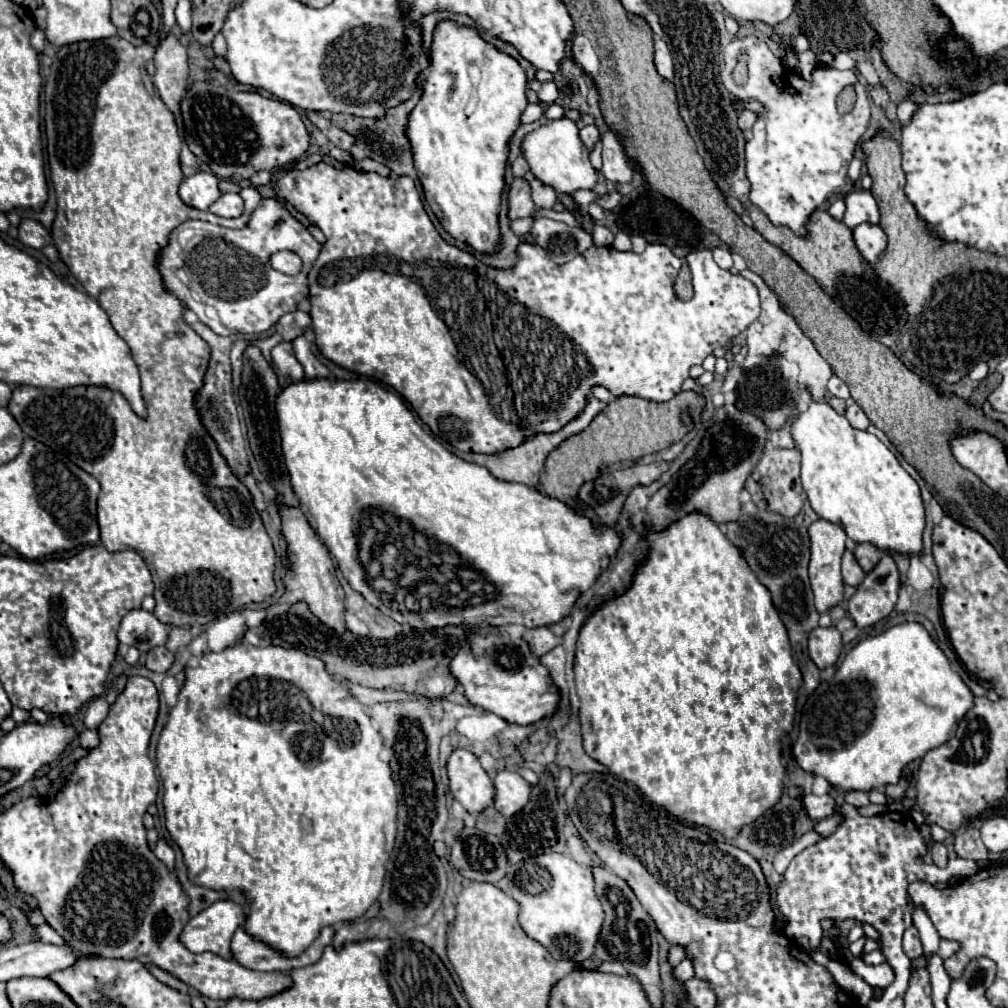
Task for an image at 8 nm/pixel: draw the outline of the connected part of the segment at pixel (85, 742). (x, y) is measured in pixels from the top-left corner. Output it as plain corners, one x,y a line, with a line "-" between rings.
83,730
79,734
79,744
81,746
87,746
87,748
95,748
99,744
99,736
97,736
97,730

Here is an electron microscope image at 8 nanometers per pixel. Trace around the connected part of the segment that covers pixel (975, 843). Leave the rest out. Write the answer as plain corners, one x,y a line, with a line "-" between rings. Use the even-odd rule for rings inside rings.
967,826
965,830
955,834
955,852
959,858
967,860
987,860
989,850
981,842
979,830
975,826

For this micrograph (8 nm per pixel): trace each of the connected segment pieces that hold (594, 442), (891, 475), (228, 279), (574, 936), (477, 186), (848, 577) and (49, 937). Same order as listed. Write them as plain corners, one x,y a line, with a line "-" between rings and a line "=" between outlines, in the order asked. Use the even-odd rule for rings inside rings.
681,392
669,402
661,402
661,404
647,402
641,398
613,400
607,406
607,410
599,414
583,434
563,442
563,446
559,446
549,454
545,462
545,470
539,480
539,490
551,498
571,504
577,498
579,488
585,482
595,480
601,468
615,466
617,462
639,460
647,454
665,450
671,444
679,442
689,432
681,420
681,412
685,408
697,406
699,402
703,402
703,396
699,396
697,392
=
803,388
795,402
807,404
805,412
795,414
791,438
801,452
801,482
811,508
839,524
857,544
875,542
883,550
919,554
925,508
917,482
901,468
895,454
875,434
853,428
827,402
815,402
811,390
=
263,198
253,210
247,226
239,230
221,228
201,220
187,220
177,230
193,232
187,240
185,272
189,276
189,288
197,298
185,298
185,304
215,334
231,336
265,332
275,326
283,314
295,312
297,302
309,296
307,274
319,256
321,244
277,198
-
293,248
303,260
301,272
295,276
273,272
269,264
271,254
=
557,852
541,854
529,860
523,860
515,866
509,868
509,894
519,902
519,922
525,934
533,940
537,940
541,946
549,950
549,954
555,960
571,960
575,964
581,964
583,960
591,958
595,950
595,942
599,938
599,926
603,924
603,908
599,906
599,898
595,898
595,884
593,884
593,874
587,866
581,866
573,858
=
451,20
437,22
431,42
429,76
419,102
407,118
405,136
411,144
415,170
427,204
453,238
467,242
483,254
491,254
499,242
499,206
505,186
507,144
521,124
521,114
527,106
525,92
527,76
515,58
485,42
471,26
=
845,550
845,554
843,554
843,582
857,588
863,582
863,578
865,578
865,572
855,562
853,552
851,550
=
43,924
43,926
37,926
35,928
35,934
41,942
51,942
51,944
63,944
65,940
49,926
49,924

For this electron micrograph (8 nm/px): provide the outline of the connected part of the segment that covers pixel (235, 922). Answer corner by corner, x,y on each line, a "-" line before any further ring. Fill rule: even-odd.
221,900
191,918
179,934
179,940
189,952
209,950
231,960
229,942
237,926
241,926
243,922
243,908
237,902

